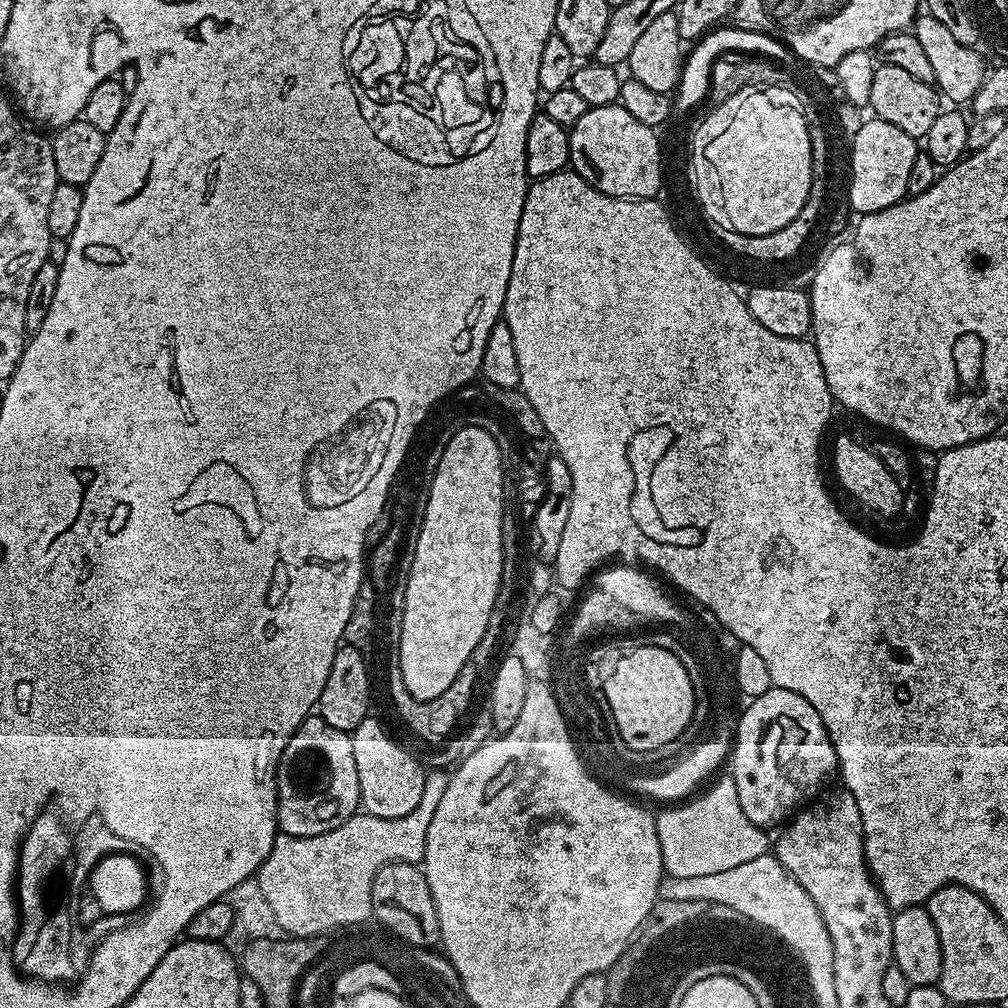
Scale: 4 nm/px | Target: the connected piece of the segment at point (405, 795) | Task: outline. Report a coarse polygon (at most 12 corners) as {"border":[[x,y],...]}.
{"border":[[369,714],[350,735],[363,811],[406,818],[425,769]]}

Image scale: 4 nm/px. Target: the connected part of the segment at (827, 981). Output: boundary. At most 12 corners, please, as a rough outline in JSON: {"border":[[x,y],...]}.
{"border":[[772,854],[722,870],[731,908],[800,948],[818,1002],[834,994],[832,939]]}

